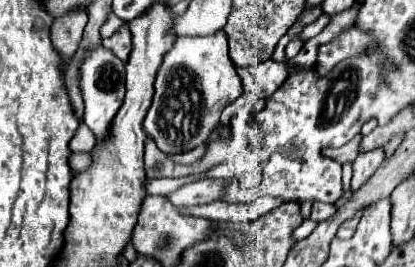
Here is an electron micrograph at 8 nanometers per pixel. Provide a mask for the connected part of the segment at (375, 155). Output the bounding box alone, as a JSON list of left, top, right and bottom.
[351,149,385,191]

